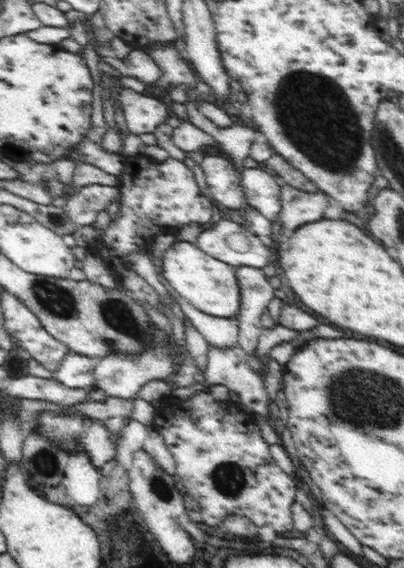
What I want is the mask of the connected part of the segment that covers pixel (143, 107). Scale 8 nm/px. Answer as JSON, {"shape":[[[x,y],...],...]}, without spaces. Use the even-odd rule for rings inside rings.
{"shape":[[[125,88],[120,94],[122,114],[125,116],[127,129],[136,135],[153,132],[159,124],[170,117],[165,102],[138,94]]]}

